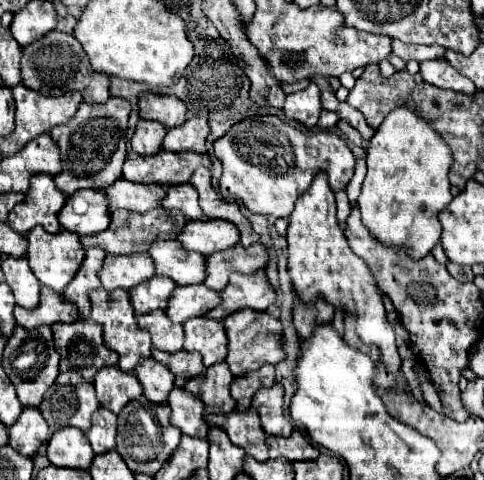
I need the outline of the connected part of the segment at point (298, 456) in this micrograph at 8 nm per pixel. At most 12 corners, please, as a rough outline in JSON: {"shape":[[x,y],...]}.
{"shape":[[299,430],[267,436],[269,458],[315,460],[319,450]]}

